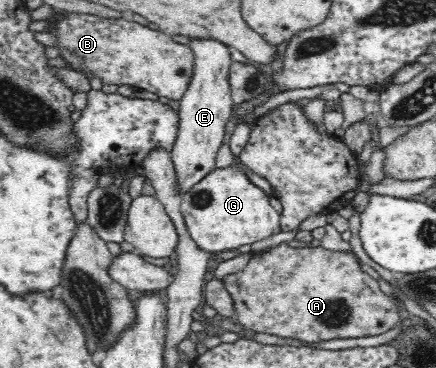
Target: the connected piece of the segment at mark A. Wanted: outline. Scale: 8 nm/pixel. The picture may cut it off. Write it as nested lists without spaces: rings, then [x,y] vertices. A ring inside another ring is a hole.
[[[281,243],[253,256],[249,265],[223,279],[235,302],[239,323],[256,333],[294,338],[306,345],[335,338],[375,337],[399,323],[400,308],[381,289],[378,281],[361,270],[355,253],[331,252],[319,247],[291,247]]]

